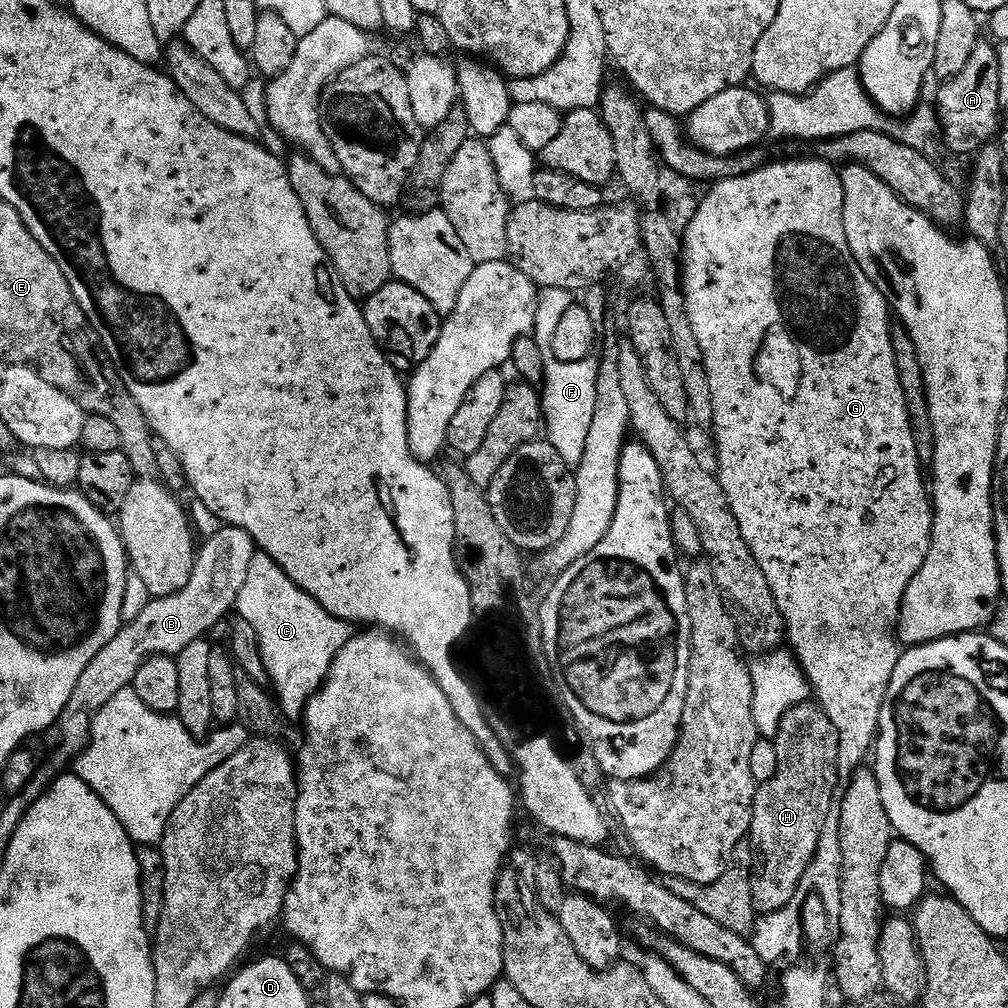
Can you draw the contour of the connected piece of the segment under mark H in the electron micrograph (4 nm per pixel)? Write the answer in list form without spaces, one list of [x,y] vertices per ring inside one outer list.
[[[805,702],[788,709],[782,718],[778,734],[774,737],[777,748],[778,768],[774,778],[761,783],[756,789],[756,801],[752,807],[752,830],[750,844],[756,851],[752,860],[750,875],[752,878],[752,897],[757,913],[767,914],[782,910],[797,899],[796,892],[801,891],[800,883],[818,850],[818,842],[822,834],[822,826],[826,826],[828,817],[834,812],[834,797],[838,773],[838,734],[834,730],[834,722],[826,718],[823,707],[819,703]]]

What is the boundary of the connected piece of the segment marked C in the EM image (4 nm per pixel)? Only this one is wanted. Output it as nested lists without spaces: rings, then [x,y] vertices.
[[[257,551],[242,594],[238,594],[235,611],[258,633],[262,658],[266,662],[271,691],[280,703],[286,719],[300,722],[310,698],[319,692],[332,669],[334,658],[354,634],[353,625],[330,615],[306,590],[299,588],[270,558],[270,554]]]

